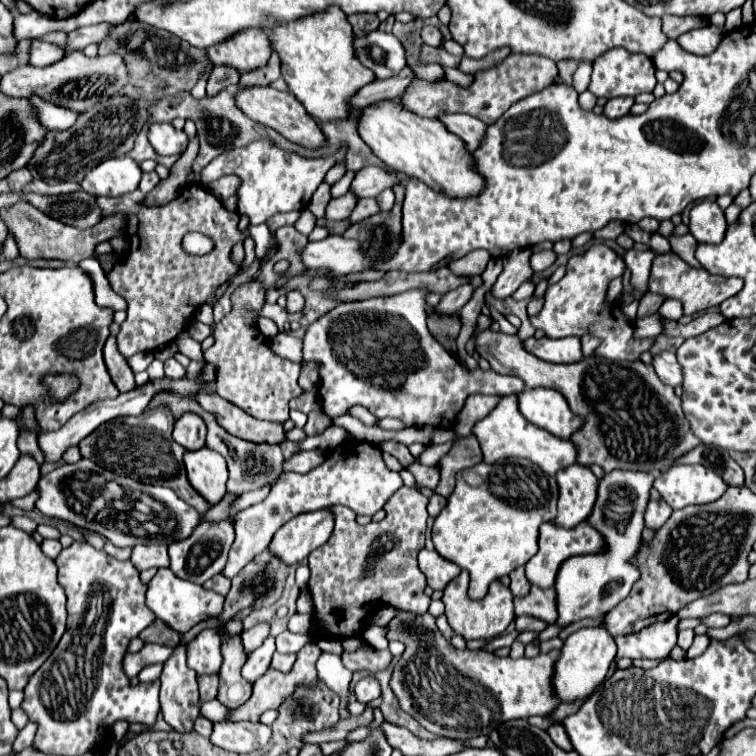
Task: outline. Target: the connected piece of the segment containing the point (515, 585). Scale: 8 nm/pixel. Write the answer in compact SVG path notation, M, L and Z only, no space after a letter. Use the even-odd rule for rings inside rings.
M524 568L512 570L512 572L510 572L510 580L512 580L510 590L512 590L514 596L524 596L524 594L528 594L530 582L528 582L528 578L526 578L526 574L524 574Z

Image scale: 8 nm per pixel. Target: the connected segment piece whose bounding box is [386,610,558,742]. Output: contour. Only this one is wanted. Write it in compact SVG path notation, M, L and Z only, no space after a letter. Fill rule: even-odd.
M398 610L396 616L386 624L388 640L400 640L406 650L400 656L400 660L392 668L390 686L402 706L404 712L408 712L412 718L416 718L428 732L452 740L468 742L474 736L488 734L496 726L500 726L506 720L512 718L530 718L534 714L548 714L552 712L556 704L556 696L552 696L552 674L554 674L554 662L558 658L556 650L550 650L548 654L538 654L536 658L498 658L494 652L486 650L456 650L436 628L436 618L432 614L412 614Z

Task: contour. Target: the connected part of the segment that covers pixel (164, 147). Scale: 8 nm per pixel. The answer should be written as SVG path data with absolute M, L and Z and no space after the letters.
M154 122L148 128L148 142L160 156L182 154L188 146L188 136L182 130L176 130L168 122Z

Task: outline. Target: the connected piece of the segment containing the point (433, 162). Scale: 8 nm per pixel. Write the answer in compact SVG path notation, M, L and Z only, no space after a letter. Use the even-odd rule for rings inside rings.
M382 100L380 104L370 104L368 108L364 108L360 112L358 118L360 124L360 138L370 146L370 150L394 172L404 172L412 178L422 180L424 184L428 184L430 188L438 190L438 192L446 192L448 196L474 196L476 192L482 190L484 180L482 176L478 176L478 172L472 172L472 156L470 152L464 148L464 144L444 128L444 124L436 118L422 118L416 116L414 112L402 108L400 104L396 104L394 100Z

